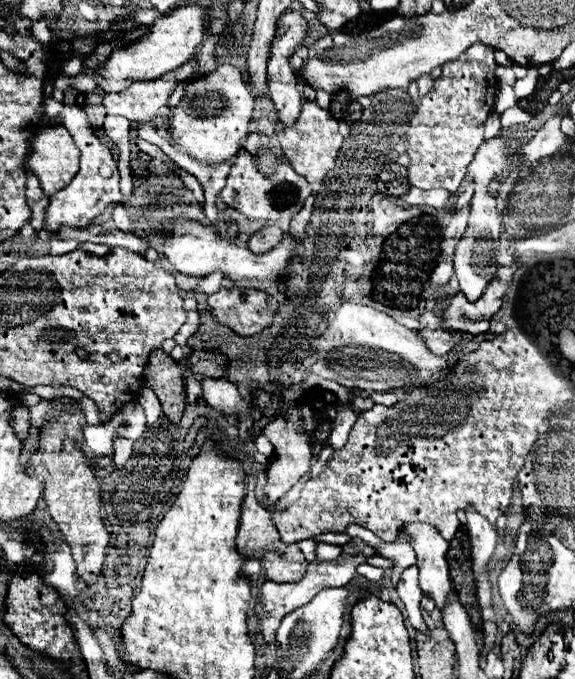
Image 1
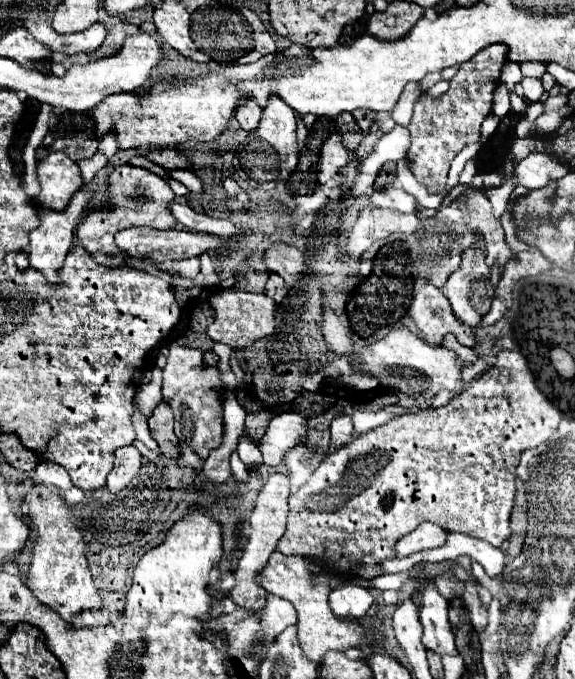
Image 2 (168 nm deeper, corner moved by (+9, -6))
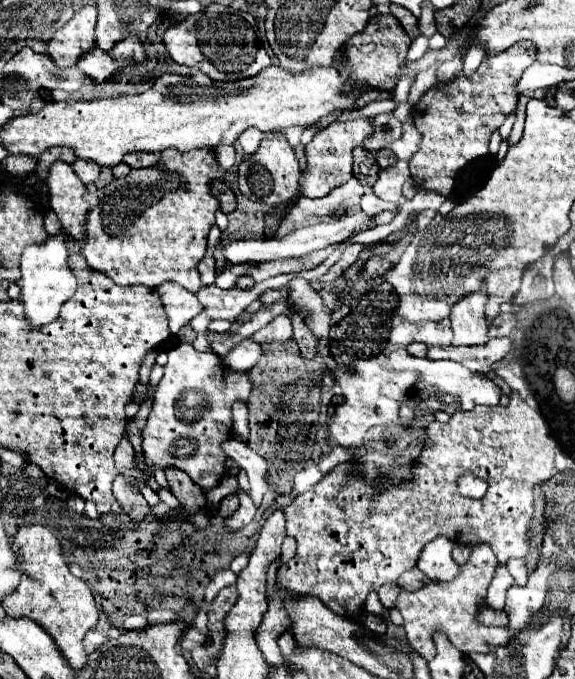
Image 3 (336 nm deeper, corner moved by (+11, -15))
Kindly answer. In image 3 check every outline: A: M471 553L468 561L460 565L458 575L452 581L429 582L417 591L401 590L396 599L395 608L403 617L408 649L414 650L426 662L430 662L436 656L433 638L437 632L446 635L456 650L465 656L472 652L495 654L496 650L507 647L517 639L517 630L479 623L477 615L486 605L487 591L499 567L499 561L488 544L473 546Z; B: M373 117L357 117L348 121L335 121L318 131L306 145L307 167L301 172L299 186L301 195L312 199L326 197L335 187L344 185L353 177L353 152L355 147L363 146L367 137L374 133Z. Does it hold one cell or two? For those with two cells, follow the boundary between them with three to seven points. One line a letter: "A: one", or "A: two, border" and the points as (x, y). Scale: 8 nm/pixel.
A: one
B: one

